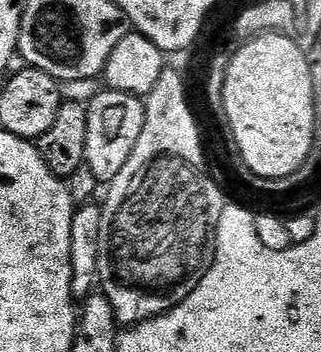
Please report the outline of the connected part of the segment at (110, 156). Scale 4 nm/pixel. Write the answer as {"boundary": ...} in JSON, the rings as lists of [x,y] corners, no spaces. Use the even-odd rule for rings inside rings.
{"boundary":[[[106,89],[90,101],[87,117],[88,135],[84,165],[92,171],[92,175],[96,175],[99,183],[108,183],[113,177],[120,175],[124,163],[128,163],[136,147],[136,139],[140,139],[140,131],[144,131],[146,106],[141,97]]]}

